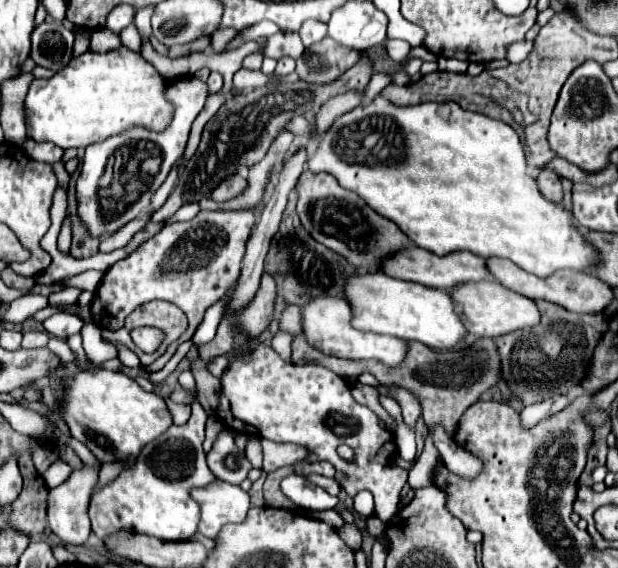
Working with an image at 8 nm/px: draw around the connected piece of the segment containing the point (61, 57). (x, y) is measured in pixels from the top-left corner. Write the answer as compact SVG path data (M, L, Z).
M45 21L37 25L31 35L31 41L33 41L31 59L37 65L59 71L71 61L71 47L75 35L63 23Z

